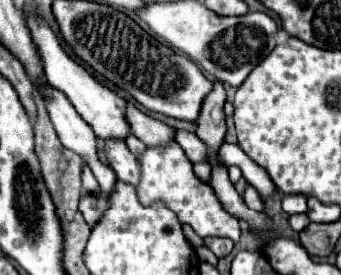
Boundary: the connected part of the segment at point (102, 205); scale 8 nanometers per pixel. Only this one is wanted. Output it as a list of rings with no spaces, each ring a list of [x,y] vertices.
[[[85,194],[79,202],[79,208],[81,208],[81,214],[83,218],[87,220],[87,224],[95,224],[99,218],[101,218],[101,212],[105,212],[107,208],[107,200],[99,194],[99,196],[89,196]]]

